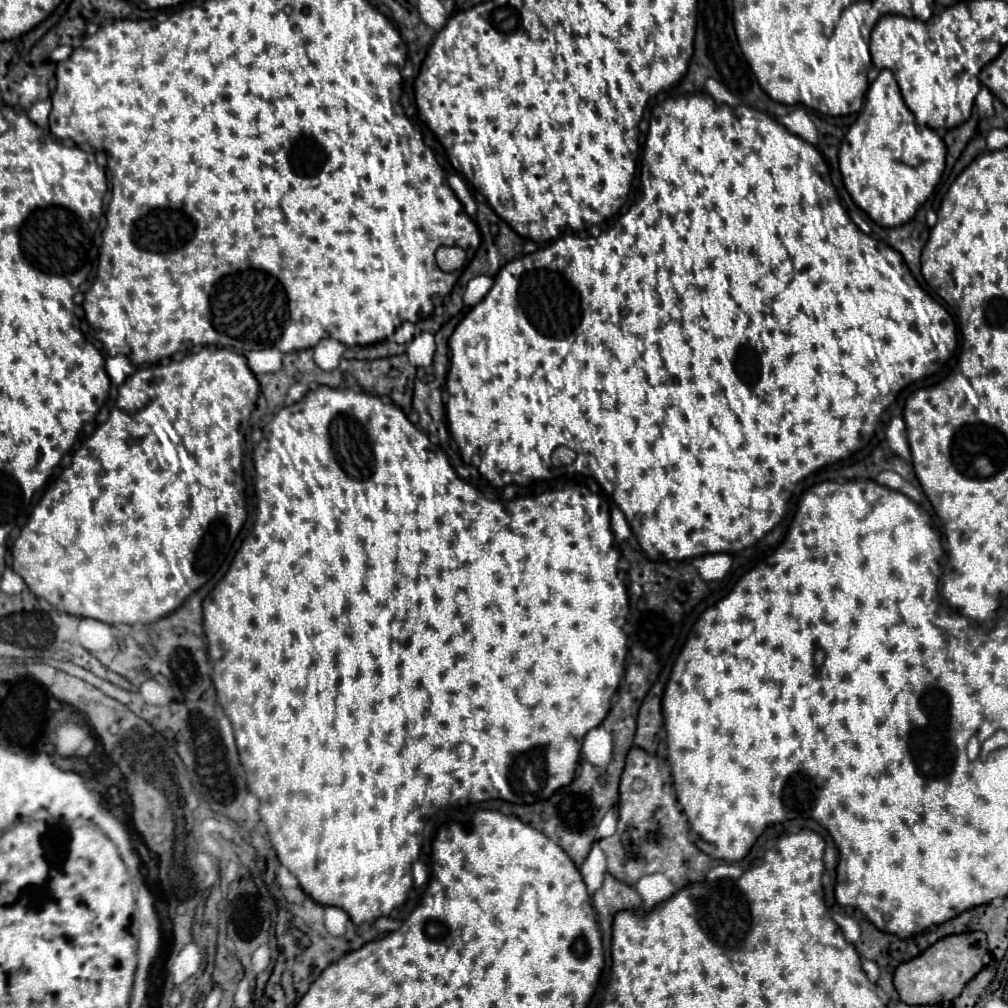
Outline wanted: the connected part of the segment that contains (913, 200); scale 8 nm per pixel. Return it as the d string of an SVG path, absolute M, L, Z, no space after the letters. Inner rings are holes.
M882 70L866 92L866 104L840 146L840 172L852 200L880 226L906 224L938 184L946 146L926 124L918 124L906 108L890 70Z

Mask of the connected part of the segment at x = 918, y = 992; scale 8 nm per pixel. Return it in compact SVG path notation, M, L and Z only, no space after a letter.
M962 932L950 934L928 946L924 952L914 956L908 962L902 962L894 970L894 986L906 1004L942 1004L952 1002L960 996L962 988L984 968L982 956L988 954L986 934L976 932Z

